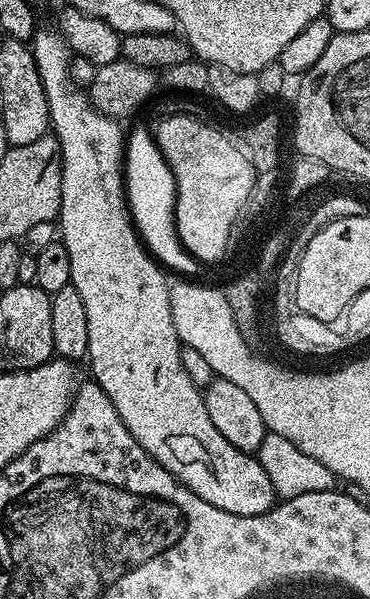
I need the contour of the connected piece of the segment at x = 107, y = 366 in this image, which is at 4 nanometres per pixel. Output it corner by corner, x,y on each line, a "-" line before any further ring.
51,29
51,31
36,32
34,43
32,42
32,50
36,61
36,69
40,73
40,81
44,85
44,97
48,97
52,134
62,147
62,204
60,205
60,213
56,223
60,228
60,241
68,249
68,261
72,261
71,284
76,289
76,293
80,293
80,298
84,300
84,309
88,313
88,349
86,353
88,364
90,363
90,371
94,374
91,375
93,382
99,383
104,389
104,393
108,393
116,413
120,413
120,421
124,421
128,433
132,433
132,437
136,437
136,441
146,450
146,454
152,456
164,469
168,469
168,473
172,473
178,482
183,483
188,489
192,489
192,493
196,493
196,497
208,501
208,505
216,505
216,509
224,509
224,513
236,513
240,517
252,517
270,510
276,502
276,496
272,481
268,481
268,473
264,473
264,469
257,457
248,452
242,452
216,429
208,415
205,394
193,383
187,370
184,369
184,365
181,364
181,353
184,344
179,339
176,333
176,325
172,321
171,284
166,283
167,272
159,266
154,256
151,255
139,238
127,204
127,192
124,182
124,131
122,133
121,129
118,128
121,127
119,120
112,119
109,115
97,111
90,101
89,94
83,88
77,87
72,81
70,76
72,52
61,31

